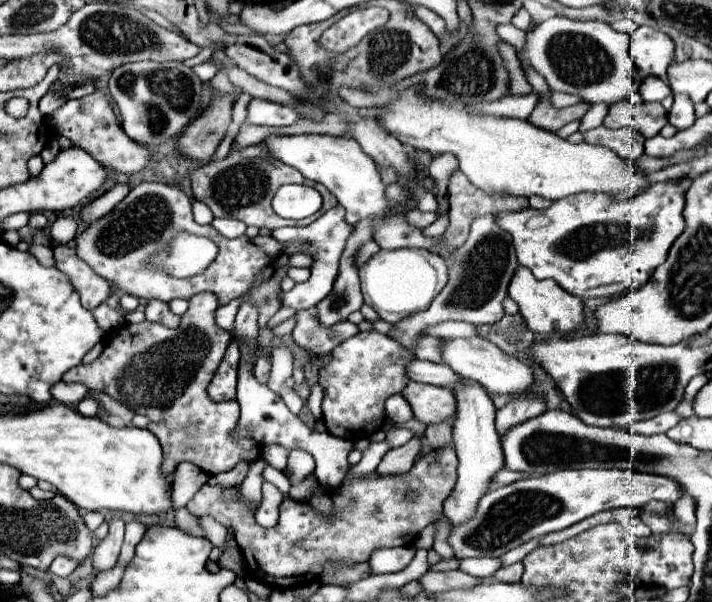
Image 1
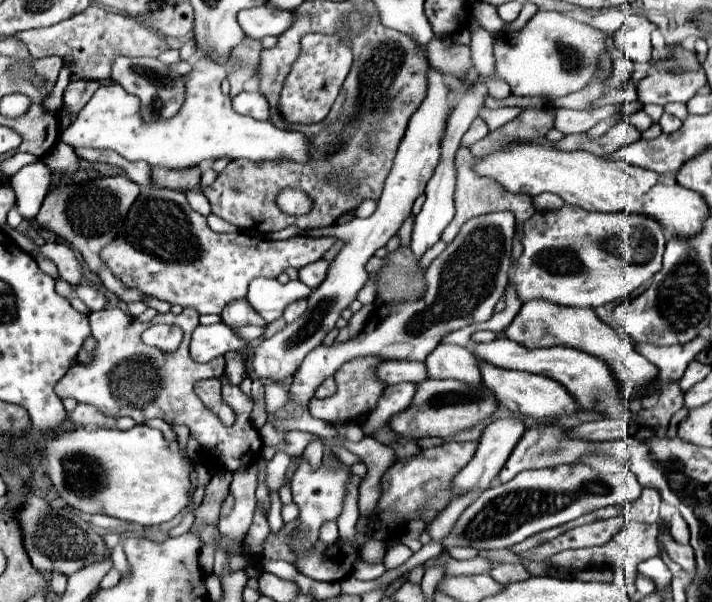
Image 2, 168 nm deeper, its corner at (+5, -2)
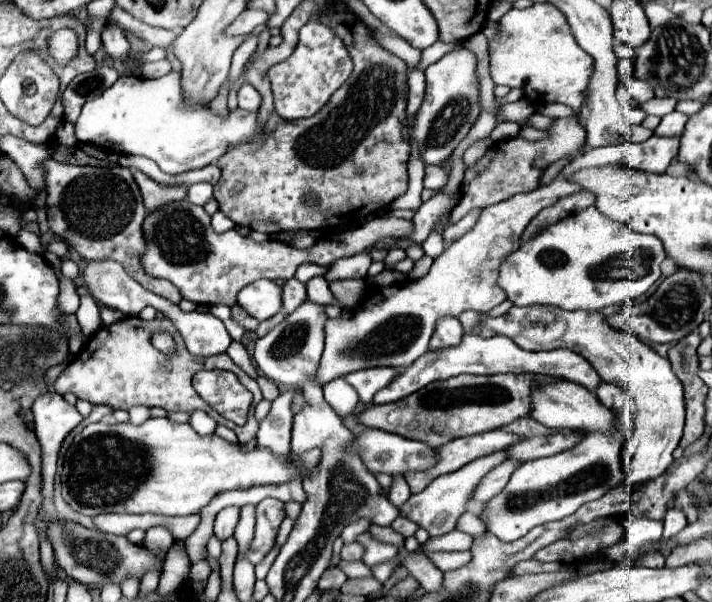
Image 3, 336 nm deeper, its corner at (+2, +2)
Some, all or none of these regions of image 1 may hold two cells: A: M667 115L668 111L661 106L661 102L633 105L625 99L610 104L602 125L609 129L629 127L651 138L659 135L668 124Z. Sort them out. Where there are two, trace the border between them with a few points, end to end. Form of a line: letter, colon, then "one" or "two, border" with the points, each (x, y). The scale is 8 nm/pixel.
A: one

